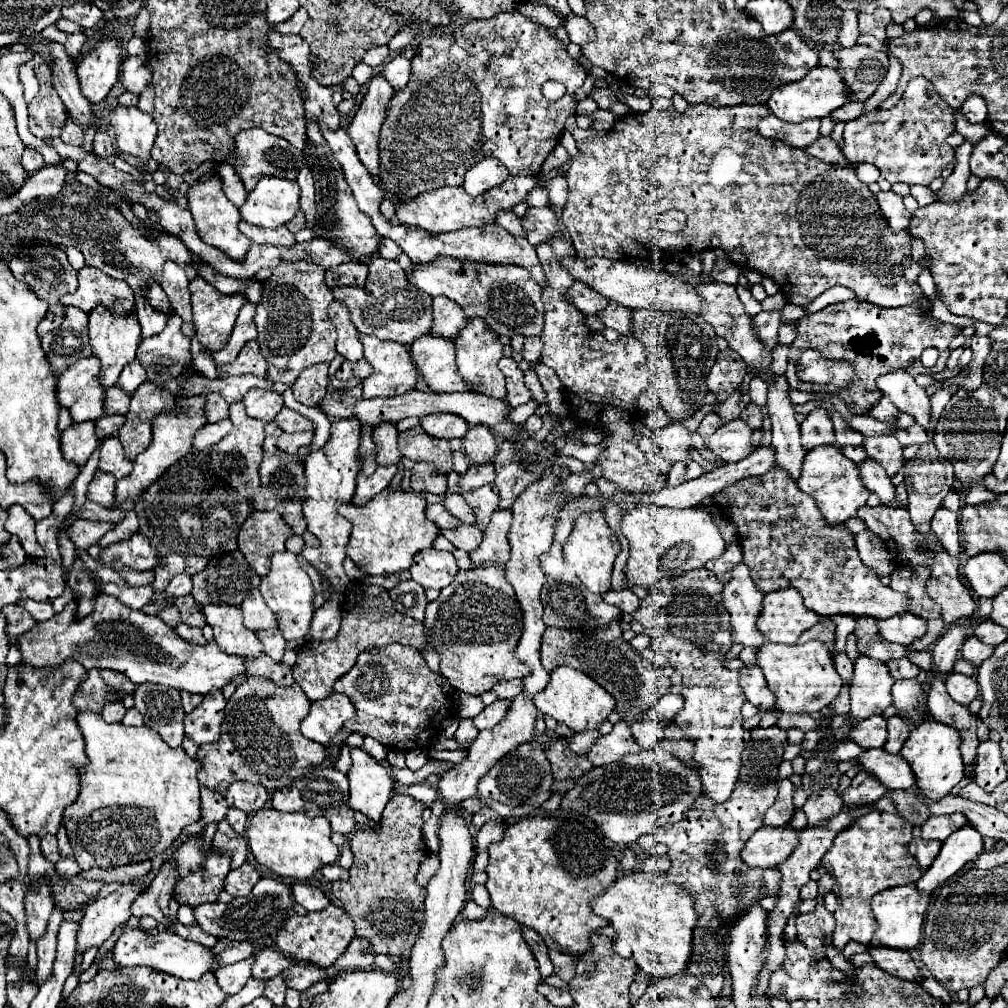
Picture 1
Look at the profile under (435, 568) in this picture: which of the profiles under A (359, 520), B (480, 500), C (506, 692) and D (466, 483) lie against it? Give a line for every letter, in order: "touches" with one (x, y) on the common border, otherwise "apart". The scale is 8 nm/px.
A: touches (416, 553)
B: apart
C: apart
D: apart

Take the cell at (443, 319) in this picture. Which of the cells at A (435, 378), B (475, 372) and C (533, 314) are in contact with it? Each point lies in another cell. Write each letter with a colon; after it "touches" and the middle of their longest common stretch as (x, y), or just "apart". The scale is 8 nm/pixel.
A: touches (441, 336)
B: touches (460, 331)
C: touches (454, 302)

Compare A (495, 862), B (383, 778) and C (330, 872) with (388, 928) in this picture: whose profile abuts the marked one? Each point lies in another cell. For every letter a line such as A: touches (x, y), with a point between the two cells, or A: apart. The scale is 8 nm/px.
A: apart
B: touches (385, 806)
C: touches (342, 880)

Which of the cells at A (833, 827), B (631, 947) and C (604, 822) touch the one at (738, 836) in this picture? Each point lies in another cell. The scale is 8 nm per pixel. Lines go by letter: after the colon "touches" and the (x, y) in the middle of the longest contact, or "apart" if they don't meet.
A: touches (779, 881)
B: touches (695, 911)
C: touches (680, 819)

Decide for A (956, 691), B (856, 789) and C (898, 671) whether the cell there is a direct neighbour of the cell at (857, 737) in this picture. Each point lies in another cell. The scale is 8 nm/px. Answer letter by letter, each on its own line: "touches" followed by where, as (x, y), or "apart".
A: apart
B: apart
C: apart

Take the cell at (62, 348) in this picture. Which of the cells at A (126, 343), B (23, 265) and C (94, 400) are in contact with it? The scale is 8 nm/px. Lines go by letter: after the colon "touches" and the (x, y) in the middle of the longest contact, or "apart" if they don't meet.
A: touches (88, 335)
B: touches (58, 325)
C: touches (74, 363)

